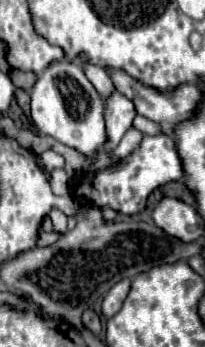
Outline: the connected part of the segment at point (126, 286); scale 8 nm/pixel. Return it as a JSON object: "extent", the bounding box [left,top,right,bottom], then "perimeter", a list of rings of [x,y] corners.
{"extent":[102,279,130,319],"perimeter":[[[122,279],[120,283],[116,283],[116,287],[112,287],[112,291],[108,291],[108,295],[102,301],[102,315],[106,319],[110,319],[112,315],[116,315],[116,311],[120,311],[128,291],[130,291],[130,281],[128,279]]]}

